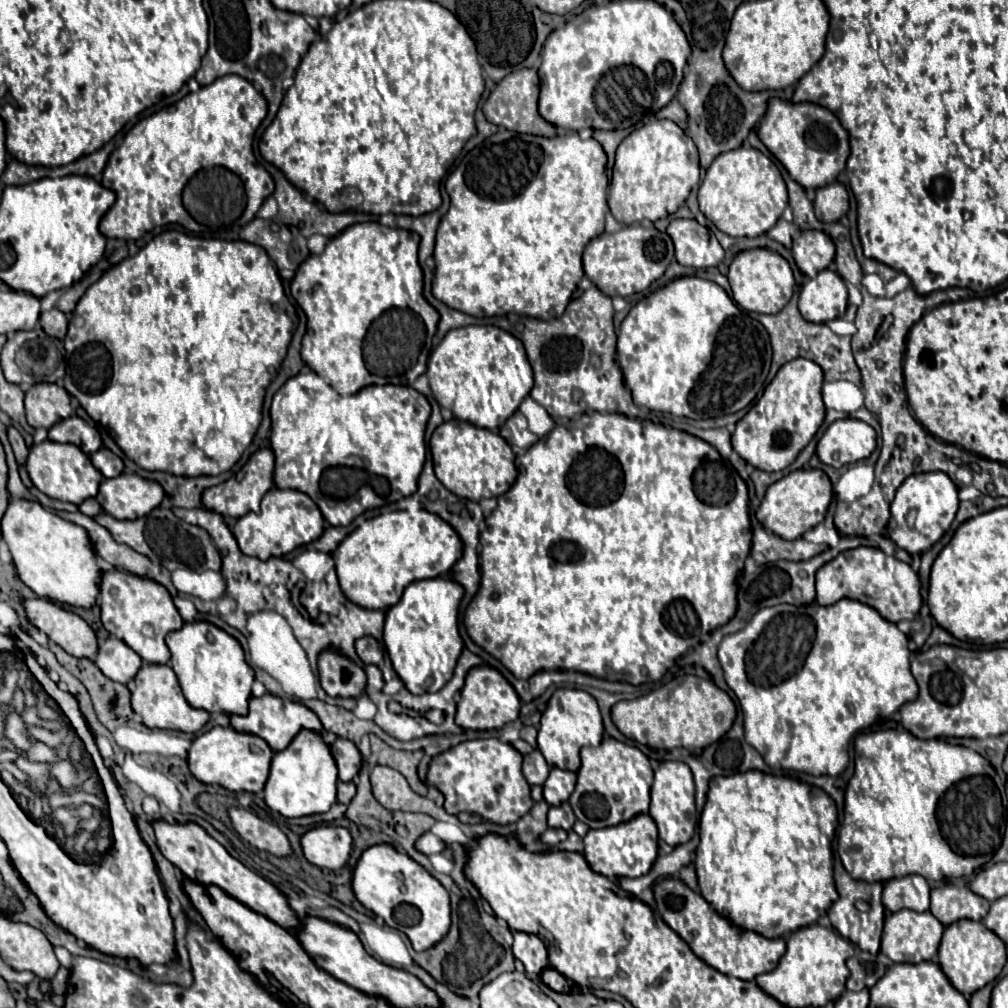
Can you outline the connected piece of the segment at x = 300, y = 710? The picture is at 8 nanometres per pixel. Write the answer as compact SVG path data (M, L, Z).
M264 694L260 698L252 696L248 714L244 714L244 716L230 714L230 724L238 732L248 732L248 734L256 734L256 736L264 738L274 752L284 750L302 728L322 732L322 724L320 724L318 716L310 708L306 708L304 704L294 702L294 700L282 700L282 698L274 696L274 694Z

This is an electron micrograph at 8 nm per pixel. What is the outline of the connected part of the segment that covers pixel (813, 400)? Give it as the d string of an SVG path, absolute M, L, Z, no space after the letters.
M808 358L786 362L766 386L764 396L736 424L732 448L738 452L738 456L764 472L776 472L790 466L824 422L826 408L820 396L822 382L824 374L816 362Z

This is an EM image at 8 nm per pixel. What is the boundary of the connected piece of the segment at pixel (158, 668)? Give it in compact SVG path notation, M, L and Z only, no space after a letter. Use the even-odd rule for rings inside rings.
M144 664L136 678L136 690L132 692L132 710L142 718L142 722L148 728L160 728L160 730L180 730L180 732L198 732L208 720L210 714L206 710L192 708L184 694L182 688L176 680L174 670L168 664Z

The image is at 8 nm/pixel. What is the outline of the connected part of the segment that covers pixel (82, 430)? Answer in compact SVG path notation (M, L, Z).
M70 416L70 418L64 418L58 424L54 424L48 430L48 440L76 444L88 456L102 446L102 438L100 438L98 430L94 426L90 426L90 424L86 424L78 416Z

